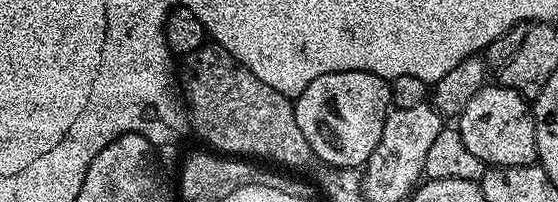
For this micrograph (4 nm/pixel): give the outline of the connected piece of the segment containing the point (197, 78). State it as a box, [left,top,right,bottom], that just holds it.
[180,44,312,166]

